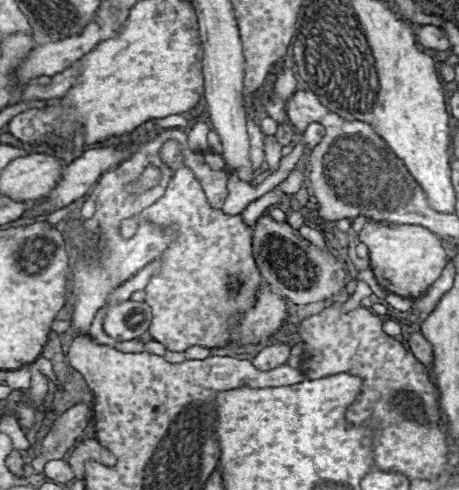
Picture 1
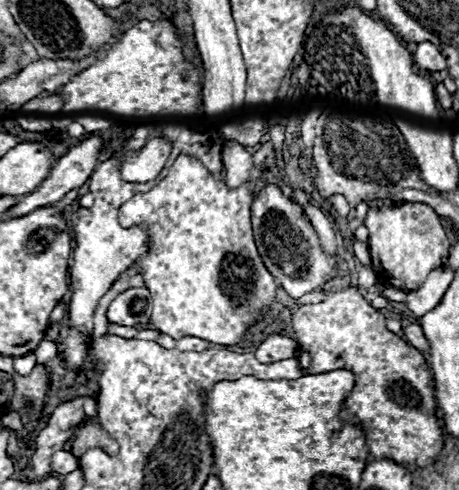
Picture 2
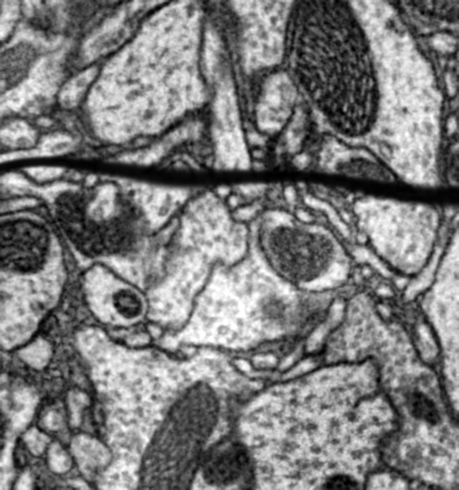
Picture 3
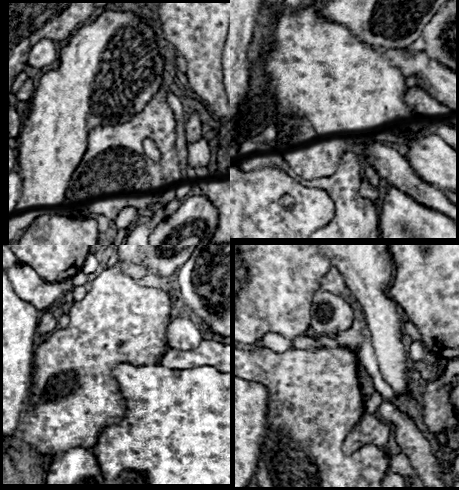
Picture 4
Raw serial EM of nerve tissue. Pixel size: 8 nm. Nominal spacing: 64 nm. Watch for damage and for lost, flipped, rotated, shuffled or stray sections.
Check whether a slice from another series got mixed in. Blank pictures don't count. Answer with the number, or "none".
none

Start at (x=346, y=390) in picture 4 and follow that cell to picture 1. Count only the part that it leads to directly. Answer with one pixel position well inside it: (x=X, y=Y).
(x=159, y=418)

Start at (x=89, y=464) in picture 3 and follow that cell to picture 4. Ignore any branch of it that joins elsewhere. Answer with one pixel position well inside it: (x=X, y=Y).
(x=370, y=431)

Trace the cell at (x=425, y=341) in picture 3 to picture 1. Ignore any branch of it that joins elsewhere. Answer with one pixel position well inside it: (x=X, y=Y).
(x=418, y=345)

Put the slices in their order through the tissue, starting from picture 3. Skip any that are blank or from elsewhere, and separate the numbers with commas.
3, 1, 2, 4

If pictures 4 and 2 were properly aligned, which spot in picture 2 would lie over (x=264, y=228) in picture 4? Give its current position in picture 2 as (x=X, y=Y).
(x=188, y=232)

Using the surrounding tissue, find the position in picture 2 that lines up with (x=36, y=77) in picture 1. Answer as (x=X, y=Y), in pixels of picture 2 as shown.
(x=35, y=93)

